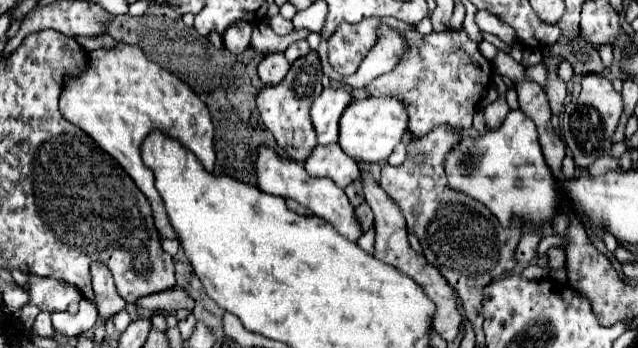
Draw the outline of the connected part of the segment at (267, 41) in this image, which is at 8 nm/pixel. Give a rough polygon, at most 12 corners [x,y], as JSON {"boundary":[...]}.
{"boundary":[[254,25],[250,47],[256,53],[284,51],[310,31],[278,37],[268,25]]}

